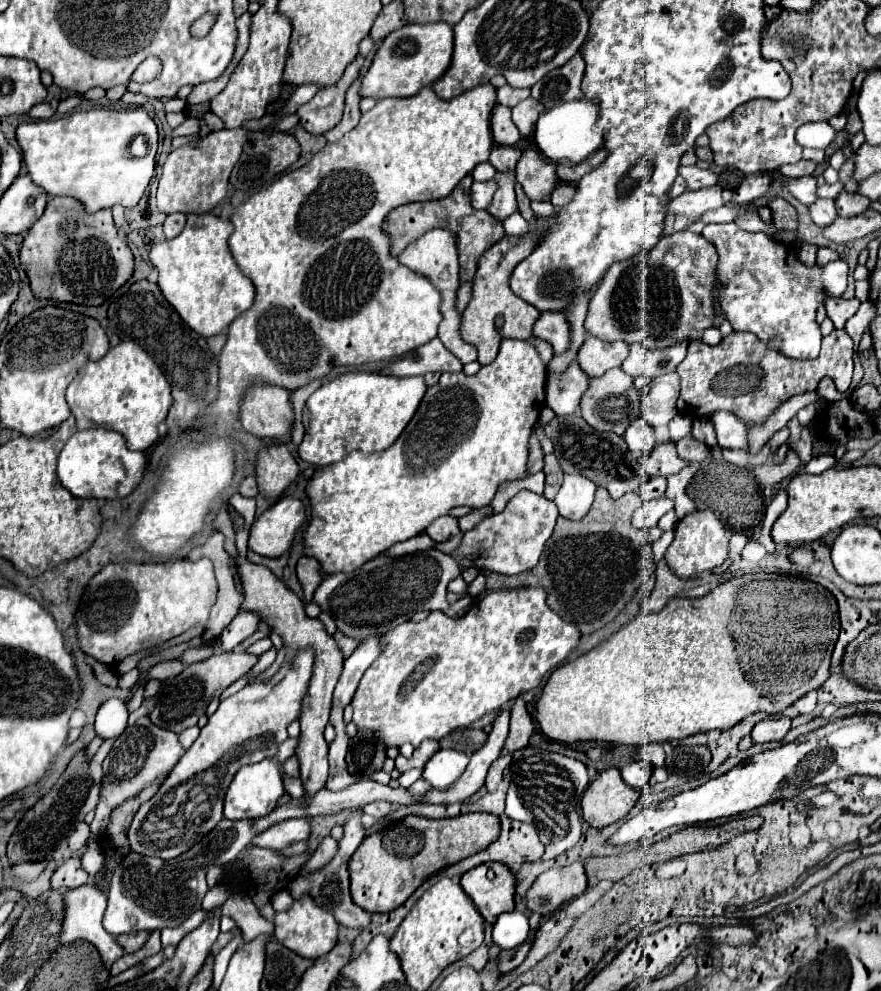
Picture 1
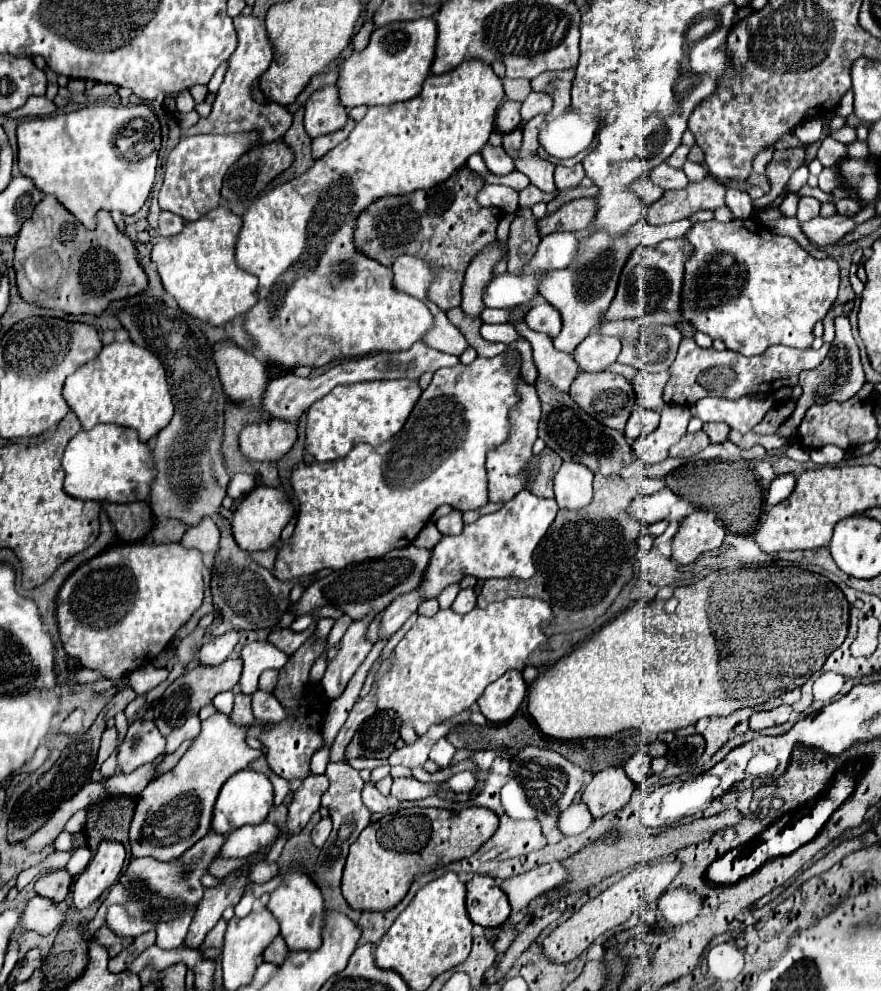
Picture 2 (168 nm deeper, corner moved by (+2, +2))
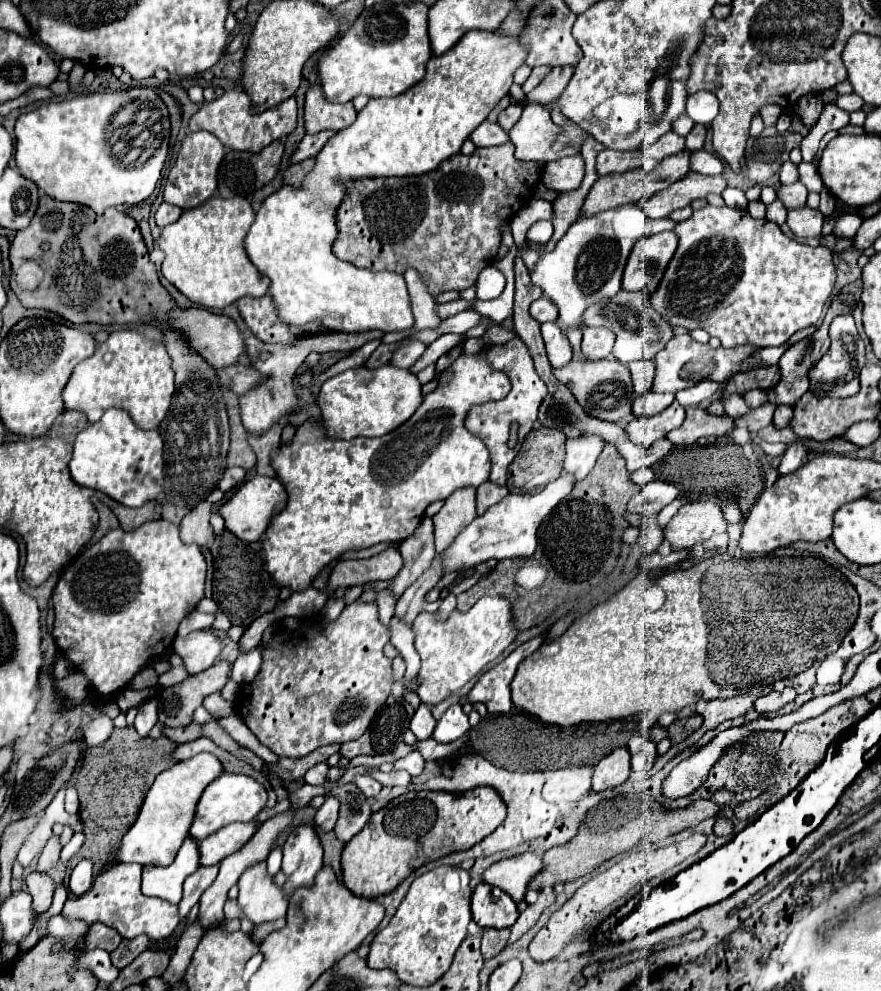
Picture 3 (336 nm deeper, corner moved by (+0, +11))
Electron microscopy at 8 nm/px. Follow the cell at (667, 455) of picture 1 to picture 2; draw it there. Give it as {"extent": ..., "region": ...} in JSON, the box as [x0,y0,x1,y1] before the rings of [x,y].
{"extent":[633,406,691,464],"region":[[[663,406],[661,424],[657,430],[643,438],[637,438],[633,450],[645,464],[657,464],[665,460],[669,456],[669,448],[685,436],[689,420],[691,412],[687,406]]]}

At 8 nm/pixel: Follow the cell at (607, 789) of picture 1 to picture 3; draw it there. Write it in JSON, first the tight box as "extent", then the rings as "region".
{"extent":[593,747,631,793],"region":[[[625,747],[615,749],[595,765],[593,791],[601,793],[623,785],[631,775],[631,755]]]}

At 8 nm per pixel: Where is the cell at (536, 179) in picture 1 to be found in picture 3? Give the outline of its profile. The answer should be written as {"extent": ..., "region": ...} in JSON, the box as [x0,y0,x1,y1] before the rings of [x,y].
{"extent":[497,103,523,131],"region":[[[511,103],[505,111],[501,111],[497,123],[499,123],[505,131],[509,131],[509,129],[519,121],[521,113],[523,113],[523,105],[521,105],[521,103]]]}

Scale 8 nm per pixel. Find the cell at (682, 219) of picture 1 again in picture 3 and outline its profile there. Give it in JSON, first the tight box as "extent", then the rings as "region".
{"extent":[639,173,727,219],"region":[[[691,173],[675,181],[667,189],[651,195],[649,199],[641,199],[639,205],[649,219],[661,219],[661,217],[669,217],[677,209],[691,205],[695,199],[705,199],[709,193],[721,195],[725,187],[727,181],[721,175],[707,177],[707,175]]]}

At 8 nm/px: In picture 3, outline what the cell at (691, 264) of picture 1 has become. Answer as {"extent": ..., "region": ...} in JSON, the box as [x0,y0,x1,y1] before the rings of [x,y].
{"extent":[623,231,677,295],"region":[[[663,231],[639,239],[625,265],[623,289],[647,291],[647,295],[655,293],[675,251],[677,251],[677,235],[673,231]]]}

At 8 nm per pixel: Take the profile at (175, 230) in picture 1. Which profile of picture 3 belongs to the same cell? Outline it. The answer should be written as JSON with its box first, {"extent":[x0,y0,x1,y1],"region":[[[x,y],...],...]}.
{"extent":[155,203,181,229],"region":[[[161,203],[161,207],[157,209],[157,213],[155,213],[155,221],[157,221],[157,225],[163,229],[165,225],[171,225],[171,223],[175,223],[179,217],[181,217],[181,209],[179,207],[173,207],[173,205],[169,205],[169,203]]]}

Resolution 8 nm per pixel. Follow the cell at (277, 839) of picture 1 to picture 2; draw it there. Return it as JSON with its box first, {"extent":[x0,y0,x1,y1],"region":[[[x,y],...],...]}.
{"extent":[219,822,277,858],"region":[[[263,822],[257,826],[243,826],[233,830],[223,844],[219,858],[247,858],[257,852],[257,848],[267,848],[277,838],[277,826]]]}

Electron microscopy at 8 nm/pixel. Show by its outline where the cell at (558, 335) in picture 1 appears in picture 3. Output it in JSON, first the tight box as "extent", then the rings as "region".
{"extent":[529,297,559,323],"region":[[[541,297],[537,301],[533,301],[531,309],[529,309],[531,317],[539,323],[545,323],[545,321],[557,321],[557,315],[559,315],[559,307],[549,299],[549,297]]]}

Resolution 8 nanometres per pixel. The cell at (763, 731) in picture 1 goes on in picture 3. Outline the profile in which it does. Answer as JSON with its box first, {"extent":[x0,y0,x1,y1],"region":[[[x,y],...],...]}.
{"extent":[755,687,795,713],"region":[[[785,687],[783,691],[771,691],[769,695],[765,697],[759,697],[755,701],[755,711],[757,713],[773,713],[773,711],[779,711],[781,707],[785,707],[787,703],[791,703],[795,699],[795,689],[793,687]]]}

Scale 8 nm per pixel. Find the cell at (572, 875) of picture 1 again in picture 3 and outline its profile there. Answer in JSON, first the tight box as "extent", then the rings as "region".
{"extent":[483,853,543,903],"region":[[[521,853],[511,859],[503,859],[495,865],[491,865],[483,873],[483,881],[503,889],[515,903],[521,903],[525,899],[525,889],[529,881],[543,871],[543,859],[535,853]]]}

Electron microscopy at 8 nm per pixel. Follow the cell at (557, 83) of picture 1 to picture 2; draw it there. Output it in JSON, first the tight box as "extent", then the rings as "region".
{"extent":[531,70,575,116],"region":[[[561,70],[561,72],[543,72],[531,80],[531,88],[535,92],[547,92],[553,96],[553,110],[551,114],[559,116],[567,112],[571,106],[571,82],[575,70]]]}

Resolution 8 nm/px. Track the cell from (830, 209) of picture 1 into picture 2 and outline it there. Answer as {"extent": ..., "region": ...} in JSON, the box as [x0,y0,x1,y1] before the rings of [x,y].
{"extent":[795,196,819,222],"region":[[[811,196],[799,198],[795,218],[797,218],[799,222],[807,222],[807,220],[811,220],[813,216],[819,216],[819,200],[817,200],[817,198],[811,198]]]}

